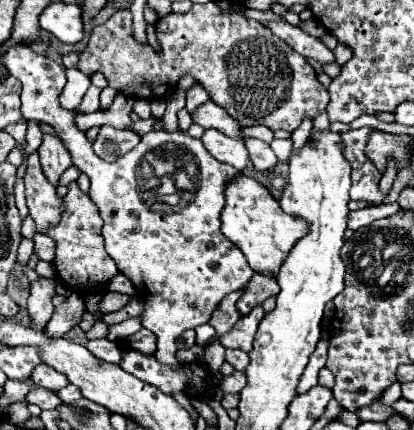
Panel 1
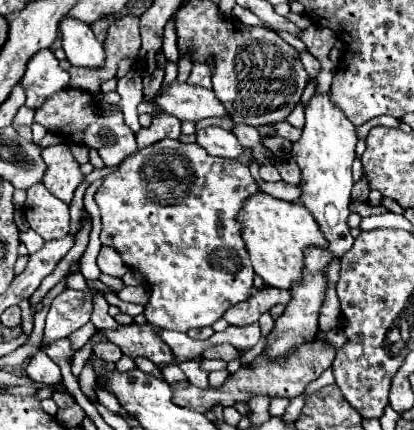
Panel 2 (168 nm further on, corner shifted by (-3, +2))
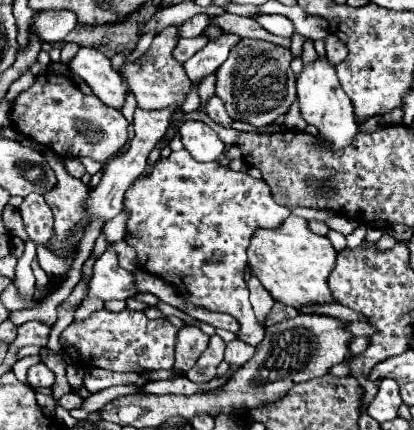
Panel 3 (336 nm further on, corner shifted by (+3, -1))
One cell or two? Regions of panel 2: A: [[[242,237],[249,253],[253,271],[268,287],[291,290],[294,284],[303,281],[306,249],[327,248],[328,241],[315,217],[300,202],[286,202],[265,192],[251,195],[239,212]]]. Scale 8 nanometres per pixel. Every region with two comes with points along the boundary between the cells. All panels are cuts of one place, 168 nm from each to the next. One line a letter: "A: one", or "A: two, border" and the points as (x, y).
A: one

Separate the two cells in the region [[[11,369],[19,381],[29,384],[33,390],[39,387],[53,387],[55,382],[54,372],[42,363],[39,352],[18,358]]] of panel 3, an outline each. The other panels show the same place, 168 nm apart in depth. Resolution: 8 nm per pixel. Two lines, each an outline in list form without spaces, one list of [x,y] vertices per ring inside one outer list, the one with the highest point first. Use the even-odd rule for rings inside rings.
[[[38,352],[36,355],[27,355],[18,358],[11,369],[13,373],[15,373],[15,376],[17,377],[17,379],[19,379],[19,381],[29,384],[29,382],[27,381],[27,371],[29,367],[37,365],[40,362],[42,362],[42,356]]]
[[[40,362],[37,365],[29,367],[27,371],[27,381],[29,385],[33,387],[33,390],[37,390],[39,387],[53,387],[55,382],[54,372],[50,367]]]

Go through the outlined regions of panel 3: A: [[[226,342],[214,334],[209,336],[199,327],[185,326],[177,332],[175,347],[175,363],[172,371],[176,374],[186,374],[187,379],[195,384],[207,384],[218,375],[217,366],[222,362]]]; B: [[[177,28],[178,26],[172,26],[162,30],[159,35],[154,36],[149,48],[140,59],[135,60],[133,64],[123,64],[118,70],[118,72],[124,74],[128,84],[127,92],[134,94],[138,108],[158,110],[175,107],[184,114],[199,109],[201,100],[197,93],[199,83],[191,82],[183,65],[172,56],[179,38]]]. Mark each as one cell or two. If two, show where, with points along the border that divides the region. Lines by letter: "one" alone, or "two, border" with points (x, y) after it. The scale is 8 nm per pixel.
A: two, border (210, 336), (206, 349), (186, 373)
B: two, border (192, 82), (192, 87), (186, 99), (178, 108)

